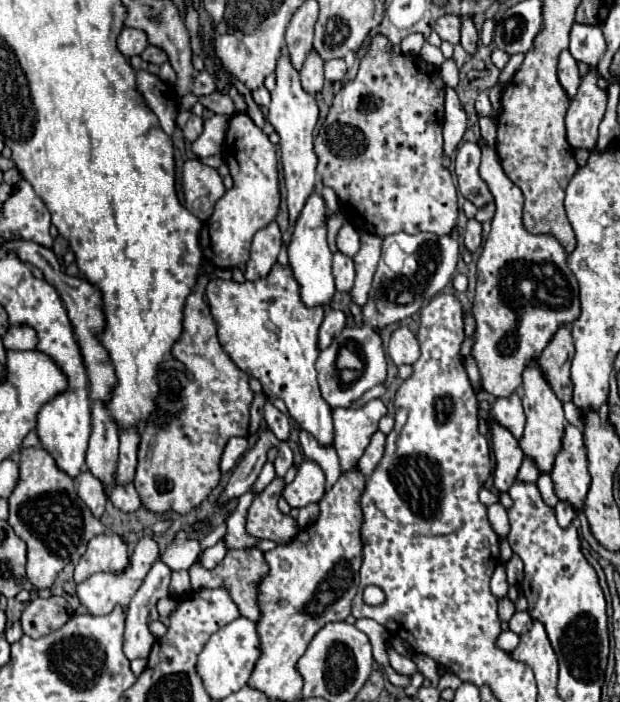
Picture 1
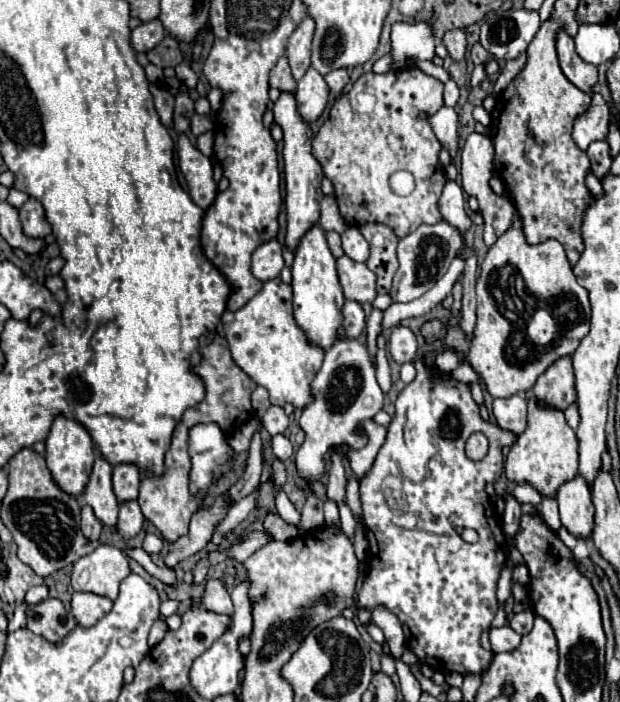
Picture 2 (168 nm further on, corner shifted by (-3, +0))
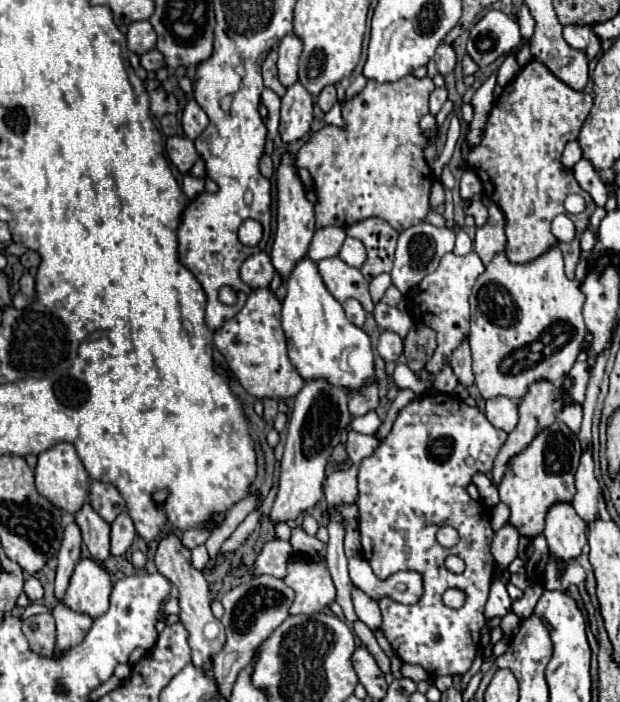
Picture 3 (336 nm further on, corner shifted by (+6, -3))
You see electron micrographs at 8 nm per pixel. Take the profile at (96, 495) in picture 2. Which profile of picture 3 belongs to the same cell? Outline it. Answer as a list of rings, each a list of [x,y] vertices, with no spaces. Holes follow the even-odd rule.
[[[85,502],[85,506],[77,512],[75,522],[81,530],[83,544],[91,552],[91,558],[95,562],[105,562],[109,558],[109,524],[101,522],[101,518],[93,514],[89,502]]]

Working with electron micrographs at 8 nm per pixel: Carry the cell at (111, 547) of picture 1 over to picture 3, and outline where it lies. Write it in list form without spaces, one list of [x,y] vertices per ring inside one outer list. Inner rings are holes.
[[[91,558],[81,560],[75,566],[63,604],[73,612],[97,618],[103,616],[109,608],[111,588],[111,576],[99,562],[93,562]]]

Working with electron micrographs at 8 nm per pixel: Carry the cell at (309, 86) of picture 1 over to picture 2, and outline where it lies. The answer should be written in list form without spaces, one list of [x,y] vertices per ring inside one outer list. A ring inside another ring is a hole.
[[[310,67],[306,75],[298,81],[296,101],[298,101],[298,113],[308,123],[312,123],[324,111],[328,101],[328,85],[314,67]]]

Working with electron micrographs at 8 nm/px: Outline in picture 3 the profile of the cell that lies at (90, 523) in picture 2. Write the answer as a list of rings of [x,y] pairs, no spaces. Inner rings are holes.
[[[69,524],[65,528],[65,536],[59,548],[59,566],[57,566],[57,576],[55,576],[55,598],[57,602],[63,602],[65,590],[69,586],[69,578],[73,574],[73,568],[79,562],[79,552],[81,552],[81,532],[77,524]]]

